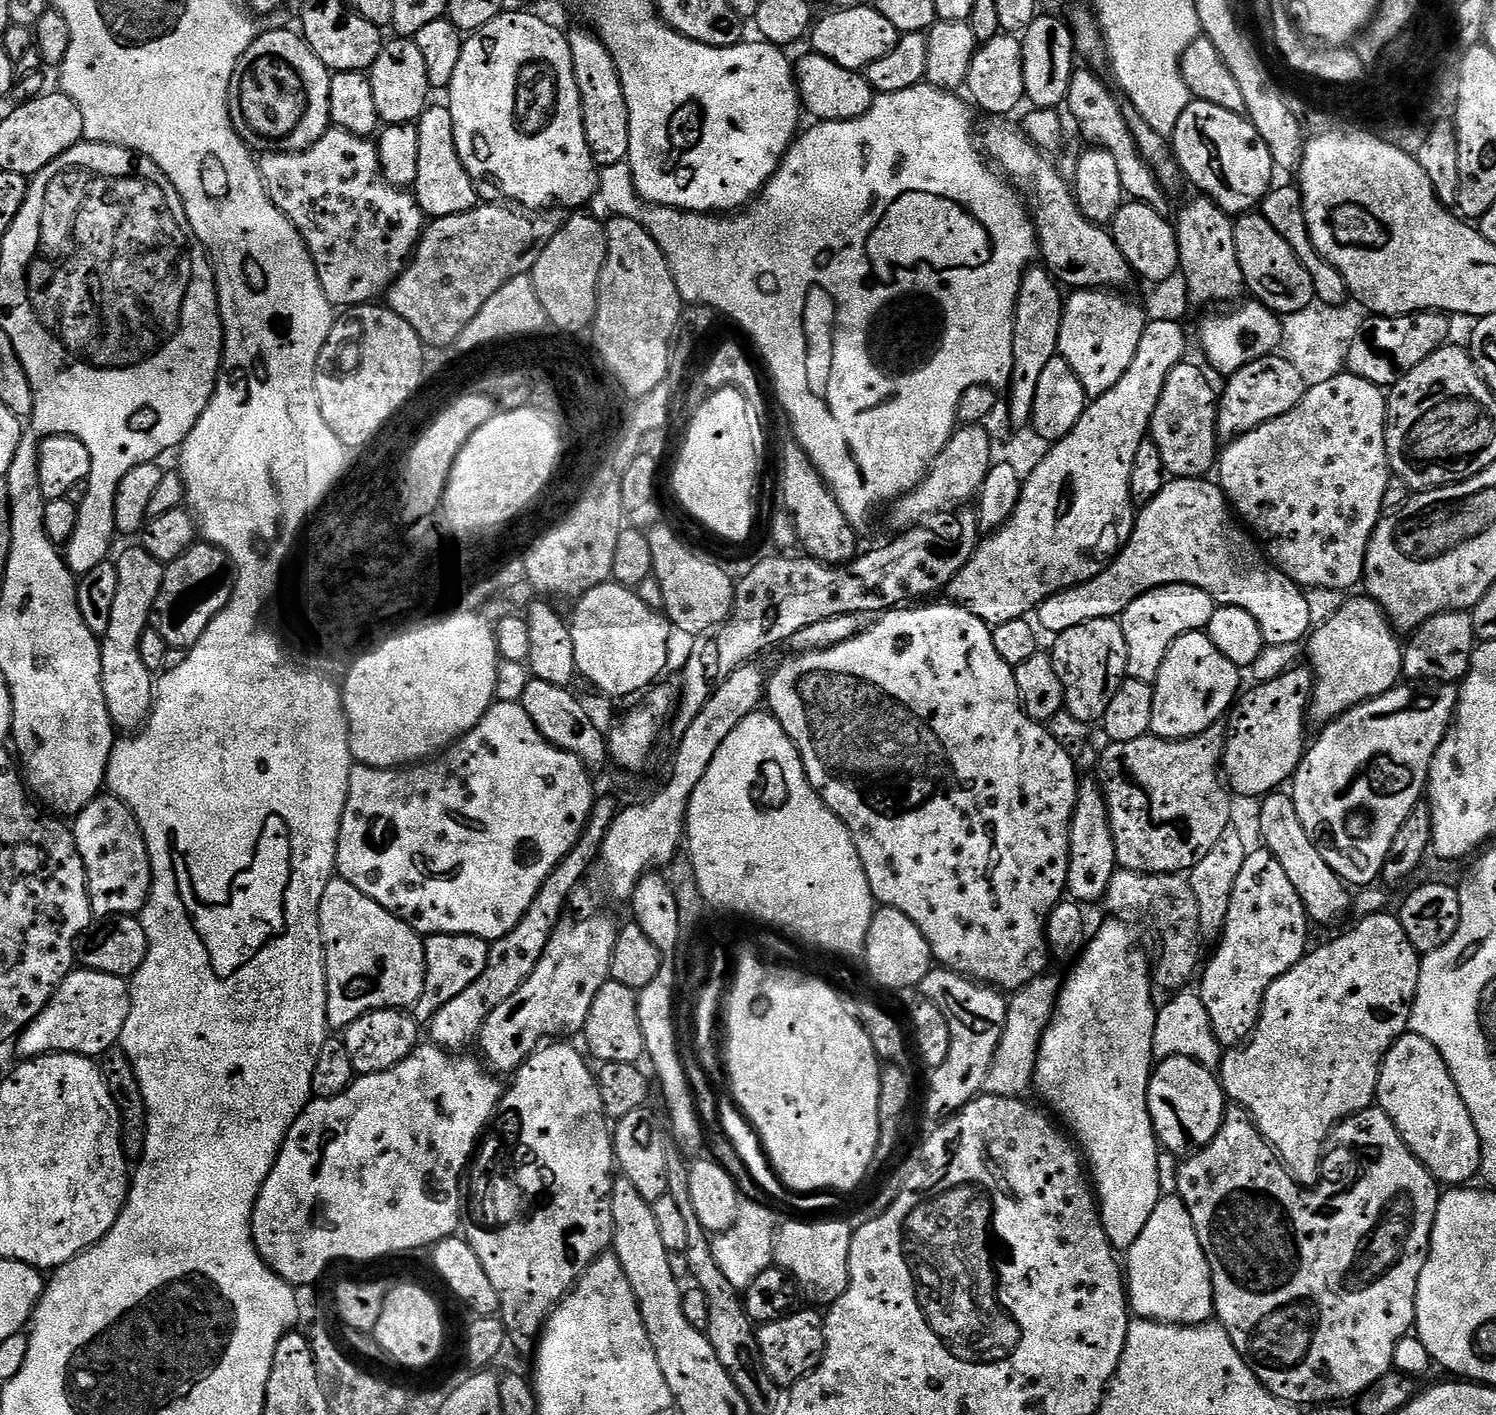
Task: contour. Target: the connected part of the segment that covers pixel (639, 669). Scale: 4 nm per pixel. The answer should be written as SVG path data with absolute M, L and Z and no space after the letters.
M607 582L588 589L577 599L569 628L574 640L577 673L592 682L602 693L614 698L624 698L653 685L667 669L668 638L672 625L666 616L652 610L638 596L637 591L615 582Z

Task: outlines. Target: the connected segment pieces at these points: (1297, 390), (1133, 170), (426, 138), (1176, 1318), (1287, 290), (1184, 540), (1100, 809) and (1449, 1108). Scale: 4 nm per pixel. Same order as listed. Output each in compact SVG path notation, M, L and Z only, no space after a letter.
M1273 354L1266 358L1258 358L1258 362L1250 362L1242 366L1234 375L1227 377L1228 384L1218 396L1216 409L1216 435L1221 441L1235 440L1236 437L1294 410L1298 402L1302 402L1309 386L1302 380L1289 360L1283 355Z
M1080 70L1073 71L1072 81L1069 84L1069 92L1066 99L1066 107L1068 112L1076 119L1076 124L1080 127L1080 132L1089 141L1089 145L1104 148L1109 152L1114 162L1118 166L1118 174L1122 178L1122 186L1124 187L1125 197L1131 198L1133 201L1141 204L1149 204L1154 210L1162 213L1167 213L1168 200L1170 200L1169 193L1165 192L1164 187L1156 181L1156 176L1152 172L1152 168L1144 161L1142 154L1138 150L1138 146L1134 142L1134 134L1130 134L1130 126L1126 126L1126 118L1124 117L1124 110L1121 101L1116 101L1115 96L1111 90L1099 80L1097 73L1092 70L1084 70L1088 72L1080 72Z
M443 103L435 104L425 108L419 120L415 121L418 130L418 178L414 185L414 195L425 217L441 220L477 207L478 197L470 174L466 174L466 166L462 166L462 158L458 158L458 146L454 146L454 122L450 110Z
M1161 1195L1158 1206L1154 1206L1154 1214L1150 1214L1150 1222L1146 1222L1146 1230L1138 1234L1138 1242L1126 1250L1126 1256L1128 1302L1139 1319L1157 1320L1160 1324L1207 1324L1213 1319L1216 1303L1210 1262L1202 1250L1202 1242L1198 1242L1190 1210L1186 1210L1180 1196Z
M1245 214L1235 221L1236 233L1234 246L1238 250L1238 266L1242 266L1242 274L1247 291L1269 310L1281 317L1292 315L1310 305L1316 299L1314 282L1302 266L1298 254L1290 250L1290 242L1266 222L1263 214Z
M1169 479L1158 498L1139 509L1132 537L1102 574L1043 600L1038 609L1039 627L1059 634L1082 622L1119 618L1142 594L1165 584L1189 584L1206 590L1217 605L1238 606L1254 614L1265 645L1299 645L1313 627L1305 589L1268 559L1238 523L1223 488L1210 481Z
M1099 779L1079 781L1072 824L1068 828L1068 886L1067 895L1081 905L1103 901L1110 878L1118 870L1114 834L1108 817L1108 803Z
M1405 1034L1393 1044L1392 1049L1384 1056L1384 1063L1380 1065L1380 1077L1378 1078L1378 1086L1376 1087L1375 1103L1391 1118L1398 1130L1398 1134L1406 1142L1406 1146L1427 1166L1429 1174L1437 1182L1444 1186L1464 1186L1469 1182L1475 1181L1472 1179L1478 1176L1480 1172L1480 1139L1478 1138L1478 1130L1474 1130L1474 1122L1470 1118L1470 1110L1466 1110L1466 1102L1462 1102L1462 1094L1458 1094L1458 1086L1454 1082L1454 1078L1442 1058L1442 1054L1438 1054L1438 1050L1430 1042L1426 1042L1426 1038Z

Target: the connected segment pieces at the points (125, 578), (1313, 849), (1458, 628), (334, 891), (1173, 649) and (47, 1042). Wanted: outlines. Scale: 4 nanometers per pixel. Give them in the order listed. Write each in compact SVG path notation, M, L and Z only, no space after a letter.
M133 546L121 554L120 560L115 561L115 566L118 570L118 594L114 598L114 611L110 613L110 627L100 640L102 694L106 698L106 710L117 729L139 730L145 727L148 717L152 714L154 703L154 674L148 669L146 662L142 662L140 643L142 634L150 627L152 609L156 606L158 590L162 586L165 565L158 563L145 548Z
M1269 793L1261 801L1260 827L1262 827L1263 845L1281 862L1282 870L1285 870L1286 876L1304 902L1309 919L1313 923L1334 922L1351 909L1351 891L1340 876L1330 870L1322 854L1318 853L1316 844L1306 834L1291 795L1282 793Z
M1467 611L1443 612L1430 618L1411 633L1404 649L1404 676L1409 681L1423 679L1450 684L1463 681L1472 667L1472 654L1478 641L1474 634L1474 622Z
M342 878L331 880L322 894L320 929L328 979L329 1029L349 1028L367 1012L383 1008L415 1009L426 986L425 937Z
M1203 631L1191 632L1178 638L1174 646L1170 646L1162 662L1162 670L1158 670L1154 681L1151 735L1158 736L1161 740L1185 740L1221 723L1241 691L1240 676L1242 676L1241 669L1236 668L1234 662L1230 662L1230 658L1226 658L1226 654L1218 650L1218 646L1214 646L1214 642L1210 642L1210 638Z
M80 966L60 983L50 1003L44 1007L42 1014L38 1014L38 1018L34 1018L26 1025L15 1041L14 1047L21 1052L21 1057L24 1058L48 1056L52 1052L73 1052L79 1056L100 1058L105 1052L119 1045L122 1026L126 1026L126 1018L131 1009L132 989L125 977L95 972Z

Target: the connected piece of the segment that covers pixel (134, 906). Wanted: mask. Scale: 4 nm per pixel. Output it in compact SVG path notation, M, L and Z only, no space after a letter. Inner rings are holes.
M101 794L74 817L71 829L88 875L93 917L143 913L152 889L152 863L136 815L117 796Z

